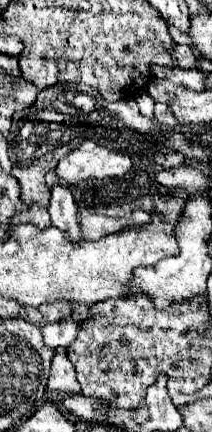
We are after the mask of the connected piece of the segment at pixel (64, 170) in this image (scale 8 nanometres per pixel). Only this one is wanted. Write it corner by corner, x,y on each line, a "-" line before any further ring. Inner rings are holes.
85,139
57,167
55,173
67,185
77,185
85,179
123,177
131,169
131,159
125,153
109,151
107,147

